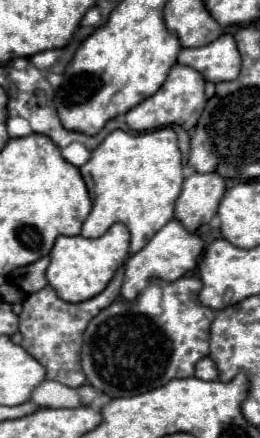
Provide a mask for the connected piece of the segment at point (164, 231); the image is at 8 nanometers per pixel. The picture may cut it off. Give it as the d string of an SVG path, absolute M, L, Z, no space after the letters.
M176 219L166 223L148 243L142 251L138 251L136 255L132 255L126 261L126 271L124 271L124 283L120 289L120 295L128 301L134 301L138 297L138 293L148 285L150 279L162 279L162 281L176 281L180 277L184 277L188 271L196 269L198 259L202 255L204 243L200 237L196 237L194 233L188 233Z

